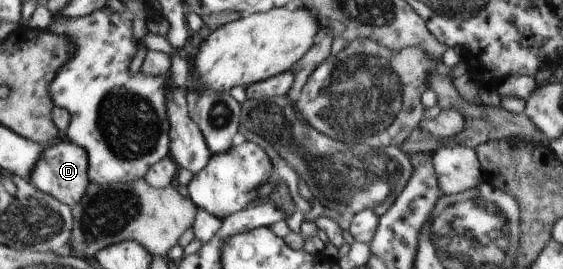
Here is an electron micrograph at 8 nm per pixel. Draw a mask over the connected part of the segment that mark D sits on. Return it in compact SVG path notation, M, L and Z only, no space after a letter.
M64 138L56 145L44 148L44 152L34 165L30 175L30 182L38 187L43 193L48 193L59 201L75 207L81 203L86 195L87 188L90 187L90 156L87 150L75 142Z

